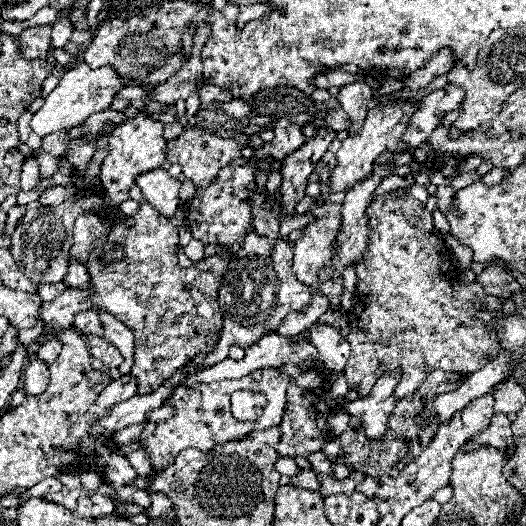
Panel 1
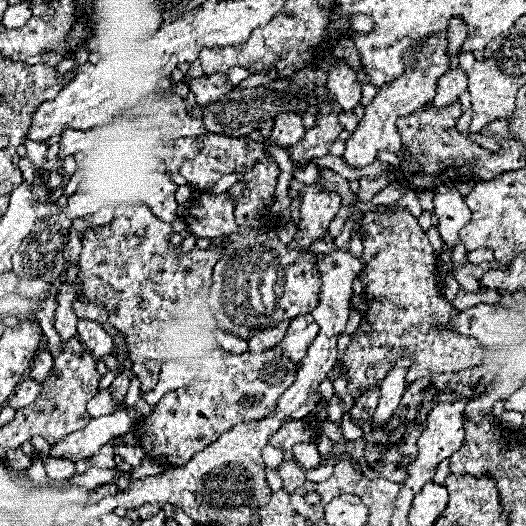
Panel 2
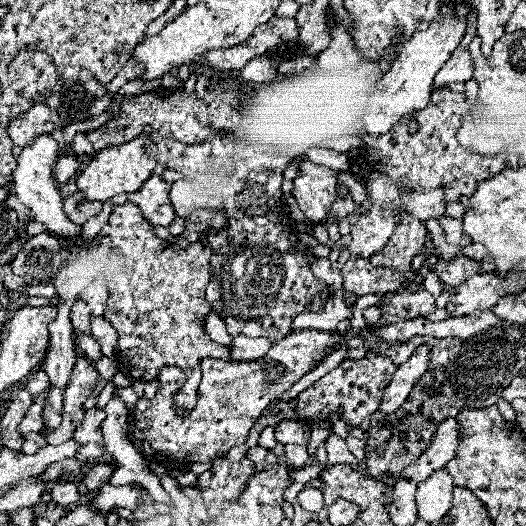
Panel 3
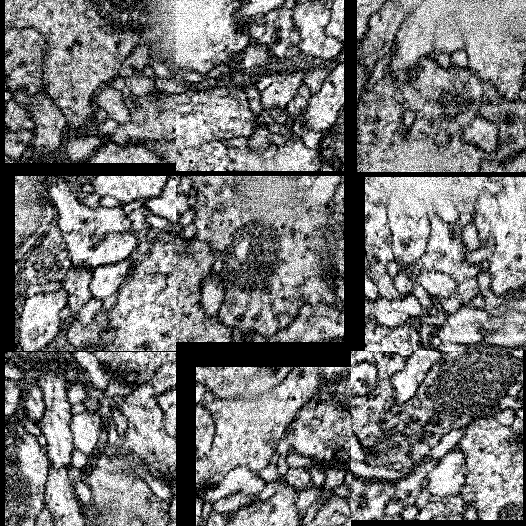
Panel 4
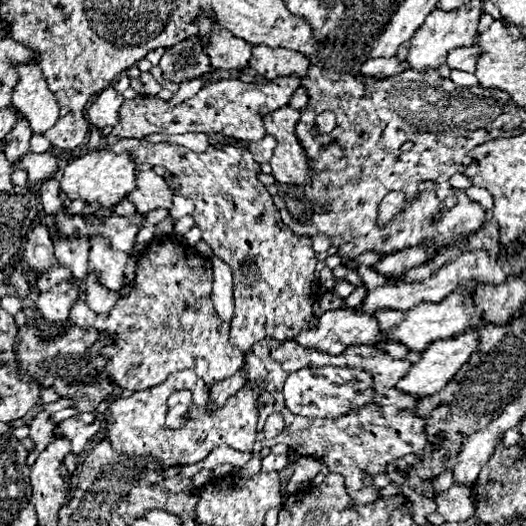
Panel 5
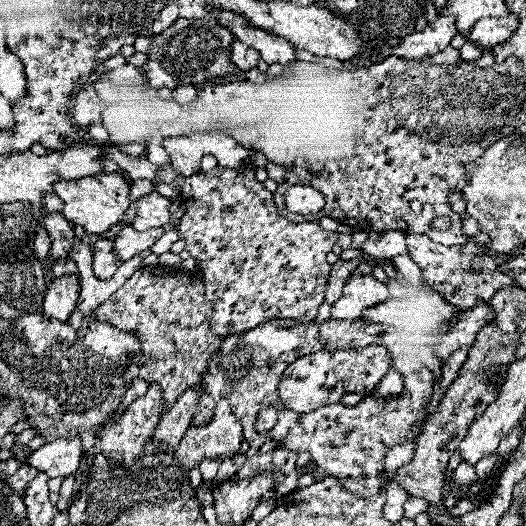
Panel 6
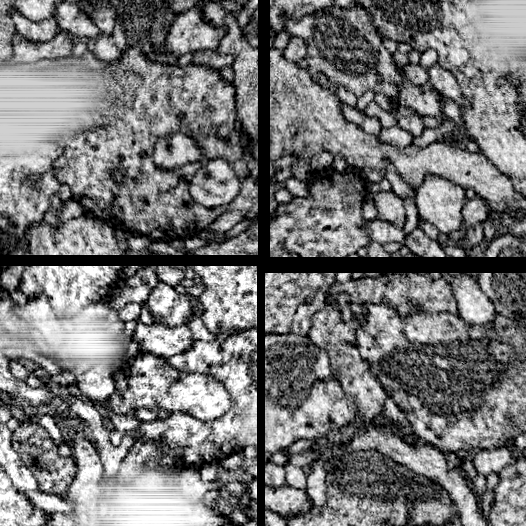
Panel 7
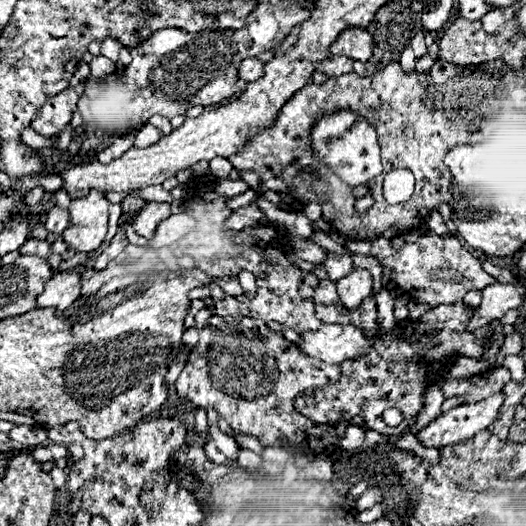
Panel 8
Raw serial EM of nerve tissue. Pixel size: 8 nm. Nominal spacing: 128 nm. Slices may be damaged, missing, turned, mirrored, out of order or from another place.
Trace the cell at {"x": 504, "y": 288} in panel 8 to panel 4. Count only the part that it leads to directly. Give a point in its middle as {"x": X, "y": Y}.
{"x": 406, "y": 385}

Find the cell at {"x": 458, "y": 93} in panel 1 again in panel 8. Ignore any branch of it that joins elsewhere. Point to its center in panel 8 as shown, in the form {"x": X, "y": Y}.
{"x": 496, "y": 16}

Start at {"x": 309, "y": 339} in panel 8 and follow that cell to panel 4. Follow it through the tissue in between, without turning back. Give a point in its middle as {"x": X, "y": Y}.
{"x": 465, "y": 328}

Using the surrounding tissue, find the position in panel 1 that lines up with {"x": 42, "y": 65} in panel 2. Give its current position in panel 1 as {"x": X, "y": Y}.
{"x": 42, "y": 65}

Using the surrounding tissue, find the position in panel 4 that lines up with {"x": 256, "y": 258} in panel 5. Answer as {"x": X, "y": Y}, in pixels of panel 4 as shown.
{"x": 253, "y": 236}

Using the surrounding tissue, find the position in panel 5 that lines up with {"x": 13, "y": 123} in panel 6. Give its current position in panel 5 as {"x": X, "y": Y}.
{"x": 24, "y": 123}

